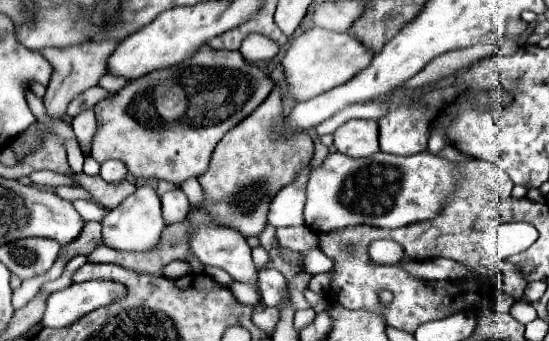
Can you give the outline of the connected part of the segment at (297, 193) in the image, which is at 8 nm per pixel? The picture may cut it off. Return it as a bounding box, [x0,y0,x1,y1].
[268,164,310,226]

